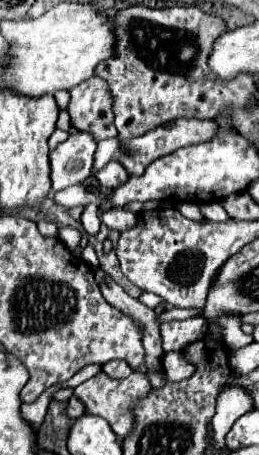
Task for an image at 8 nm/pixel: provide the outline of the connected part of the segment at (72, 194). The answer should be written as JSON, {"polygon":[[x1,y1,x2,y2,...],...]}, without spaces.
{"polygon":[[81,184,61,190,61,192,55,192,53,202,63,208,73,208,73,206,83,206,83,204,90,203,97,204,97,206,101,204,100,200,93,193,86,191]]}

